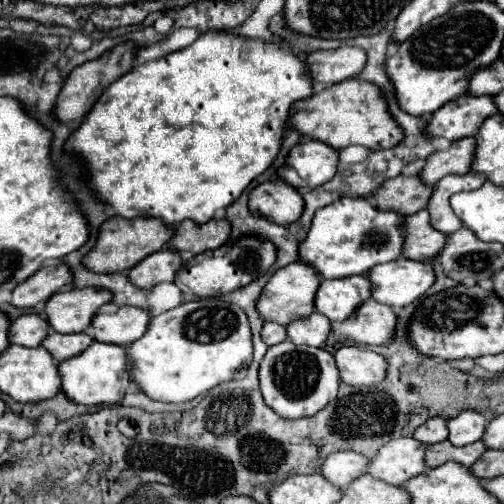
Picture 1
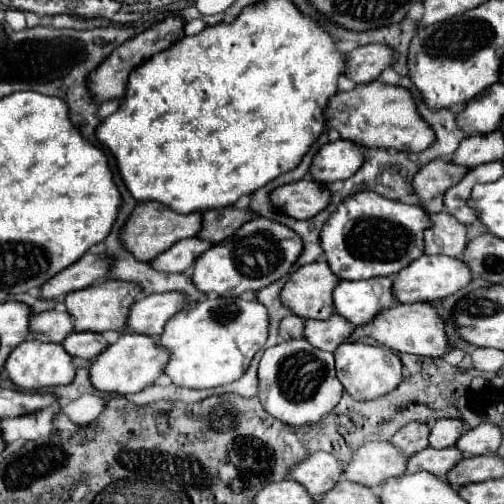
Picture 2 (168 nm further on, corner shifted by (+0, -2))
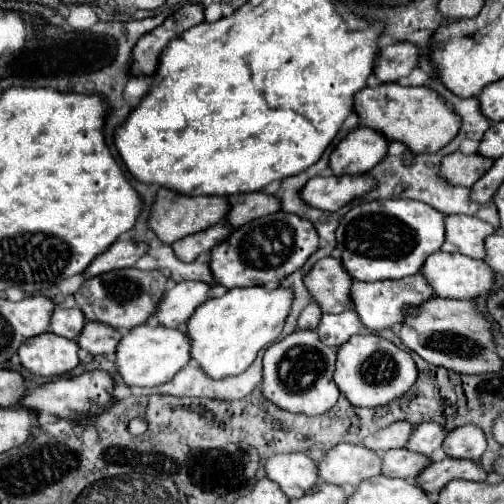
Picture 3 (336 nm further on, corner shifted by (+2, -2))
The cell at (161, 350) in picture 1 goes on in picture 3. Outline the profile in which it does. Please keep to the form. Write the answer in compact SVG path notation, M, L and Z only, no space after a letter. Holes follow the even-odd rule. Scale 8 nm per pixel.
M261 286L233 288L221 298L207 300L187 322L185 334L191 346L191 360L195 360L199 370L213 380L245 372L255 360L257 352L277 340L289 314L289 306L291 290L285 286L273 290Z

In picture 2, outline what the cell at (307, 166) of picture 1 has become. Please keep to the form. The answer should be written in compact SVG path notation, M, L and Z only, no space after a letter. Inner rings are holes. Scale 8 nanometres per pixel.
M335 140L325 144L313 158L311 178L321 184L333 184L351 178L363 166L367 148L351 140Z

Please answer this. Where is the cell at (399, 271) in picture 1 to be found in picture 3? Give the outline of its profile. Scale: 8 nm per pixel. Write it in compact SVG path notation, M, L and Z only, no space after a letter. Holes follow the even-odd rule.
M447 252L431 254L425 260L421 274L441 298L471 300L489 292L493 282L493 272L489 266L485 266L483 260Z

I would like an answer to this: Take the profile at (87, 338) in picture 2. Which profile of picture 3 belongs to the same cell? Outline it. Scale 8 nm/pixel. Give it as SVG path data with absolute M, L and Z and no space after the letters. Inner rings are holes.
M87 322L75 342L79 344L79 348L87 350L89 354L111 356L115 354L119 340L121 340L121 332L113 330L111 326L105 326L99 322Z

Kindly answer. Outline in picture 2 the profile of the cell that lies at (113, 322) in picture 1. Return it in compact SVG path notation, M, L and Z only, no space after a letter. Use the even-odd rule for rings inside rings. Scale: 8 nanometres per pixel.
M163 292L163 294L149 294L137 300L127 318L127 328L147 336L161 336L165 322L173 318L179 310L189 304L183 292Z

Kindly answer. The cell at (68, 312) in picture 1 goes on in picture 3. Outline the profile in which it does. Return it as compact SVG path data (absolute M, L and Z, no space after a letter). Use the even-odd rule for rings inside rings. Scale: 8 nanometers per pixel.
M113 270L107 274L101 274L99 278L89 278L81 284L81 288L75 292L77 308L85 314L91 322L103 322L115 330L131 330L137 324L145 324L149 316L155 312L157 302L163 296L163 286L167 278L161 276L157 270Z

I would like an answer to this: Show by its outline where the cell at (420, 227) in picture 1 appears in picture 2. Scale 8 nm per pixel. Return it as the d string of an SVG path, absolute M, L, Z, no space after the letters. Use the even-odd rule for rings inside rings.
M447 212L431 214L433 226L425 230L425 254L447 254L461 256L469 242L467 224L457 222L455 216Z

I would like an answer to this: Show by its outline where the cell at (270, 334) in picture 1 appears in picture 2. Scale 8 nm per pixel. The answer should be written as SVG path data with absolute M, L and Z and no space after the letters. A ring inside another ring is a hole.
M289 314L281 322L281 338L285 338L285 340L301 338L303 336L303 326L305 326L305 318L299 318L297 314Z

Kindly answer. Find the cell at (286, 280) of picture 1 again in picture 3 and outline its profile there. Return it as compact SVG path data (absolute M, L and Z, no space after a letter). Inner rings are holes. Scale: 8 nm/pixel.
M321 258L303 280L311 300L321 308L321 312L339 314L353 310L353 304L349 302L349 286L353 280L345 274L339 258Z

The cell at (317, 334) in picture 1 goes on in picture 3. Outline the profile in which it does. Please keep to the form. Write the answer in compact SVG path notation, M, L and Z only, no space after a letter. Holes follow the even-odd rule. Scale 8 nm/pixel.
M353 310L341 314L323 314L317 326L317 334L321 342L333 348L339 348L361 330L363 330L361 320L357 318L357 314L353 314Z

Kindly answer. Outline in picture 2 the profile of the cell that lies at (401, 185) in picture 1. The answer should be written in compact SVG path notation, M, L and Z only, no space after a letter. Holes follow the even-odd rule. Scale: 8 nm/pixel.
M443 158L431 160L427 166L423 166L413 180L413 188L415 188L415 194L421 198L421 206L429 214L441 212L443 194L451 186L455 186L455 182L461 182L467 170L469 170L467 166L459 166Z

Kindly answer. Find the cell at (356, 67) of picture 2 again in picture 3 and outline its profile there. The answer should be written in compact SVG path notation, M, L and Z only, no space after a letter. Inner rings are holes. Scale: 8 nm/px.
M395 42L391 46L379 48L373 74L379 82L395 82L409 72L417 64L417 46L411 42Z

